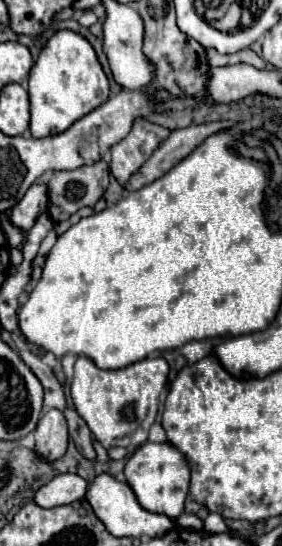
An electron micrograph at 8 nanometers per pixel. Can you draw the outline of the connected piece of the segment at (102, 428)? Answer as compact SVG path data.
M80 356L74 364L72 376L72 400L76 412L86 420L92 436L104 448L112 448L116 440L138 430L148 436L148 430L158 414L160 394L166 386L168 370L168 362L162 356L144 358L120 370L102 370L88 356Z

